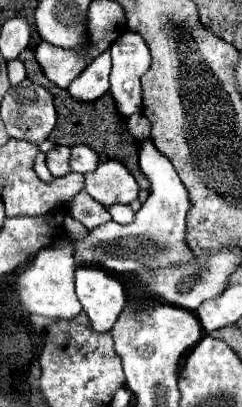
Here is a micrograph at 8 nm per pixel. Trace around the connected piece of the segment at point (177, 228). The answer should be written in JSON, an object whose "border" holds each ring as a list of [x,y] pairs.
{"border":[[[140,161],[144,175],[152,183],[152,193],[128,225],[104,223],[88,231],[80,241],[74,241],[74,259],[86,265],[98,265],[118,273],[136,273],[140,265],[176,265],[176,261],[188,261],[186,243],[186,213],[190,209],[188,191],[184,189],[178,173],[170,161]]]}

